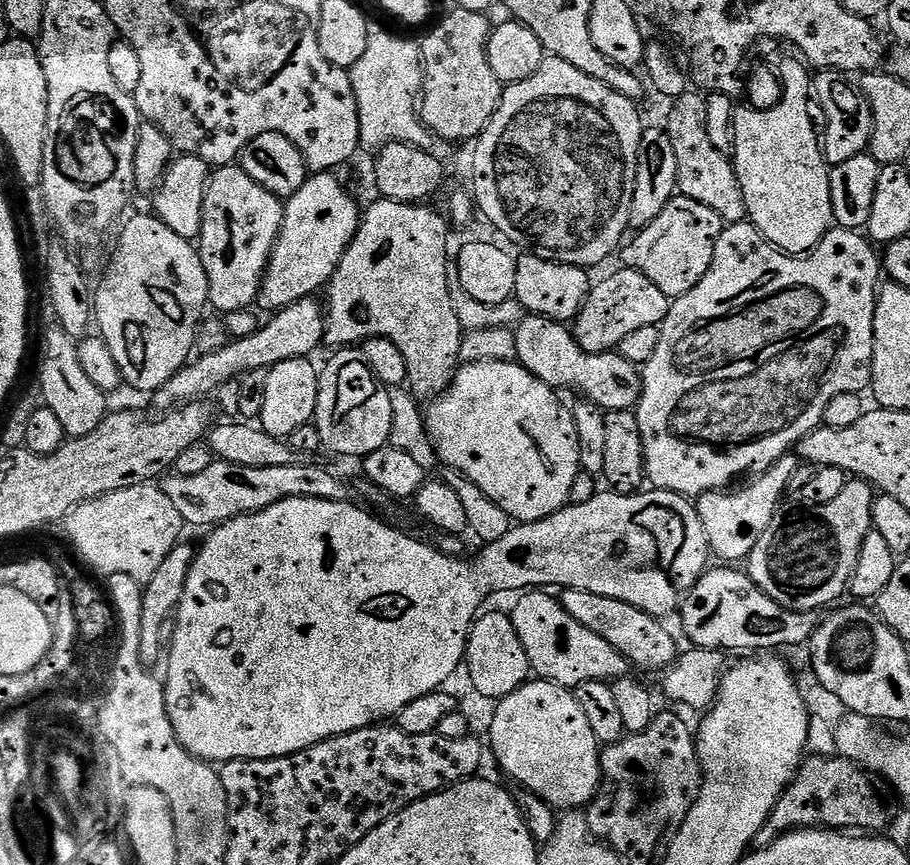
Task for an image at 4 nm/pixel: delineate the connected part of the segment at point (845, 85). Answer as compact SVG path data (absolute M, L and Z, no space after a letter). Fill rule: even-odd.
M820 70L814 76L814 100L824 111L822 124L822 147L824 159L835 166L846 162L846 158L861 155L872 143L872 107L863 91L851 84L843 72Z

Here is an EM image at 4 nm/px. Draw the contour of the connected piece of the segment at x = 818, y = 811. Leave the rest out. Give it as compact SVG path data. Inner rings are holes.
M839 754L831 755L809 755L801 763L799 772L792 779L792 785L782 794L766 826L756 835L756 848L765 848L777 836L801 828L863 830L868 834L881 831L880 827L884 824L884 804L876 797L876 792L868 781L869 773L859 764L853 764Z

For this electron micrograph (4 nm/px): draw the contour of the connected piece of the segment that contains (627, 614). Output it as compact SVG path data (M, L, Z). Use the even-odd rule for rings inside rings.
M573 588L561 591L558 599L572 618L582 622L586 630L594 630L598 638L606 638L606 642L610 642L618 654L625 656L633 669L645 668L648 672L660 674L671 668L678 659L676 640L664 625L665 621L638 610L638 606L630 606L630 602L622 602L618 598L602 598L602 594L590 594L586 590Z

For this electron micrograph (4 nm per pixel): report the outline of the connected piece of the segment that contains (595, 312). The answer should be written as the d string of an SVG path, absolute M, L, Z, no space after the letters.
M621 267L620 272L591 285L588 297L576 315L570 331L584 352L610 352L619 349L622 338L641 326L661 325L670 307L670 297L662 294L650 278L633 268Z

